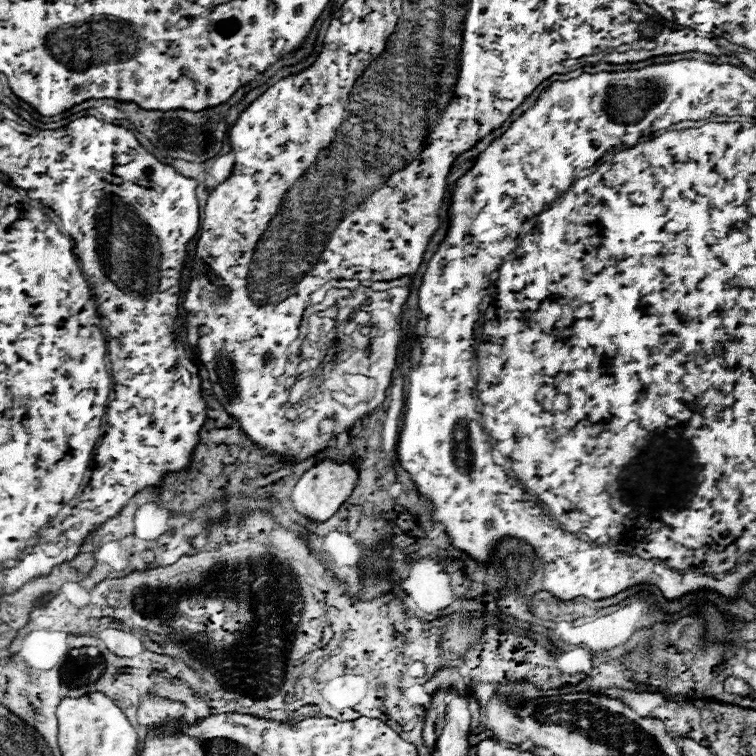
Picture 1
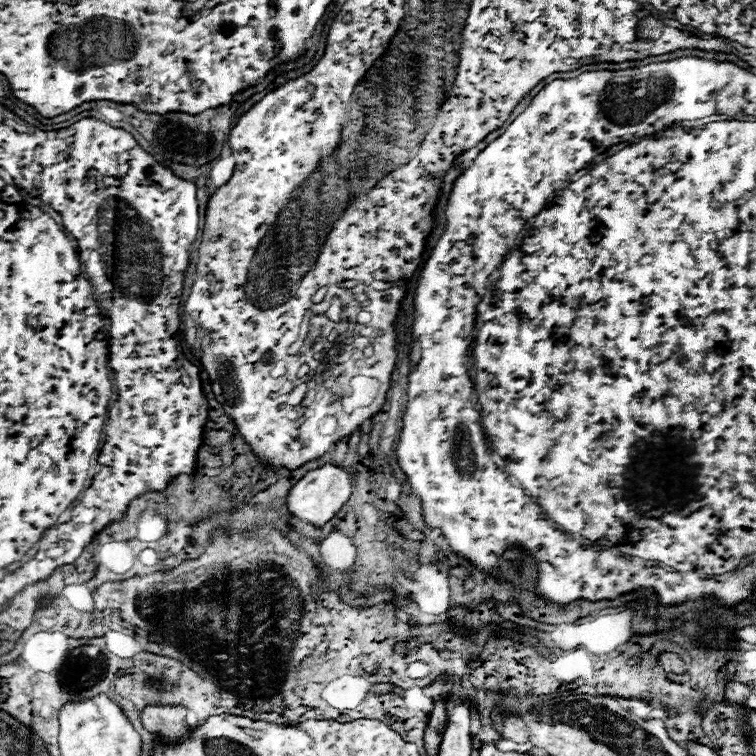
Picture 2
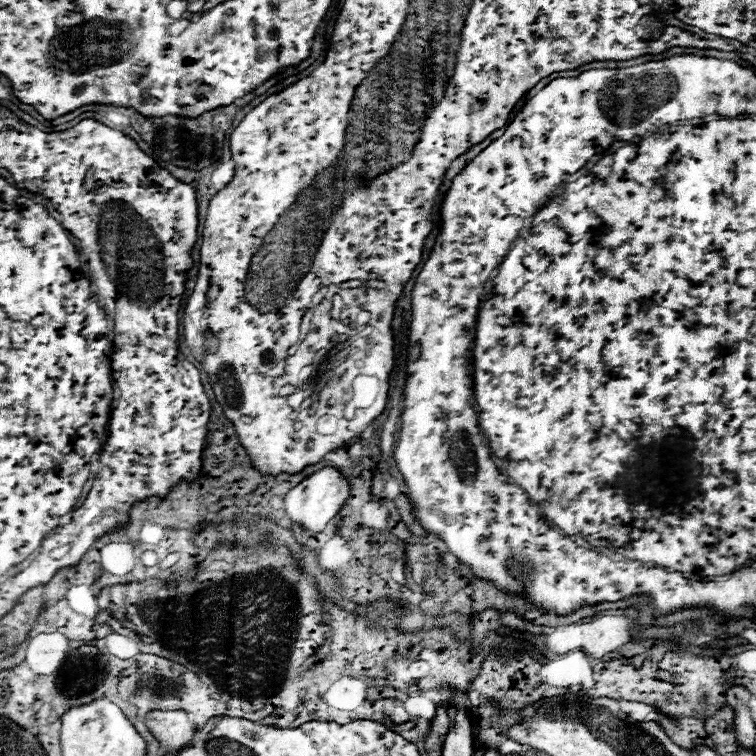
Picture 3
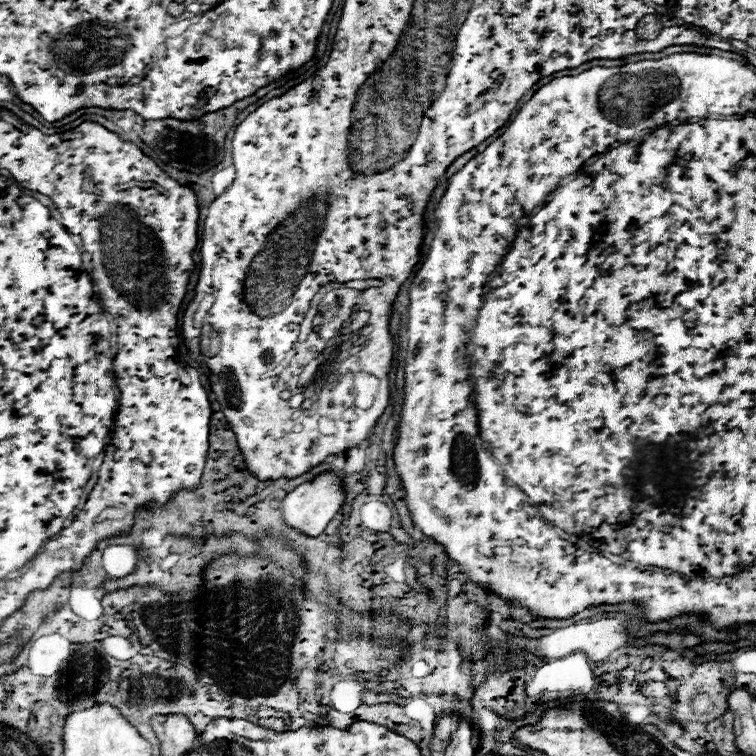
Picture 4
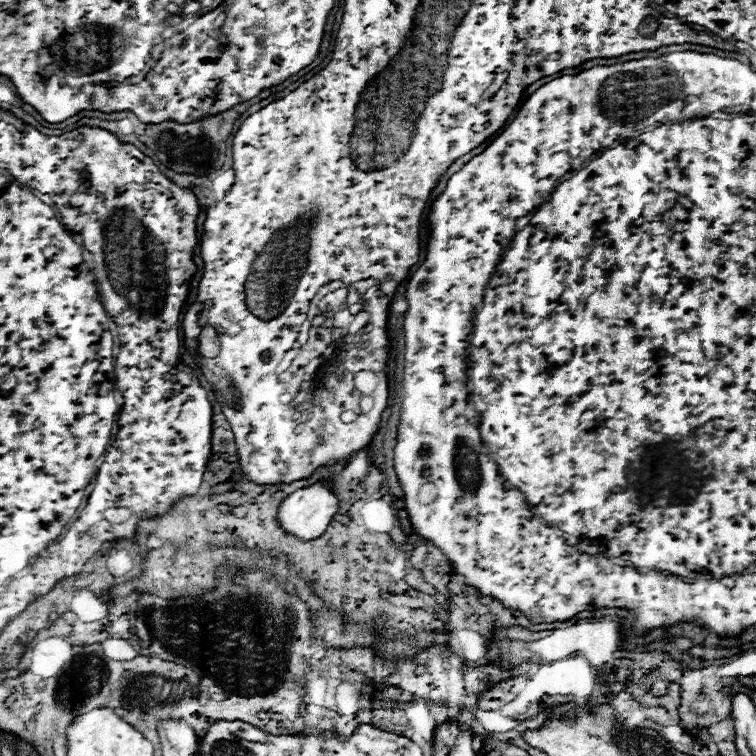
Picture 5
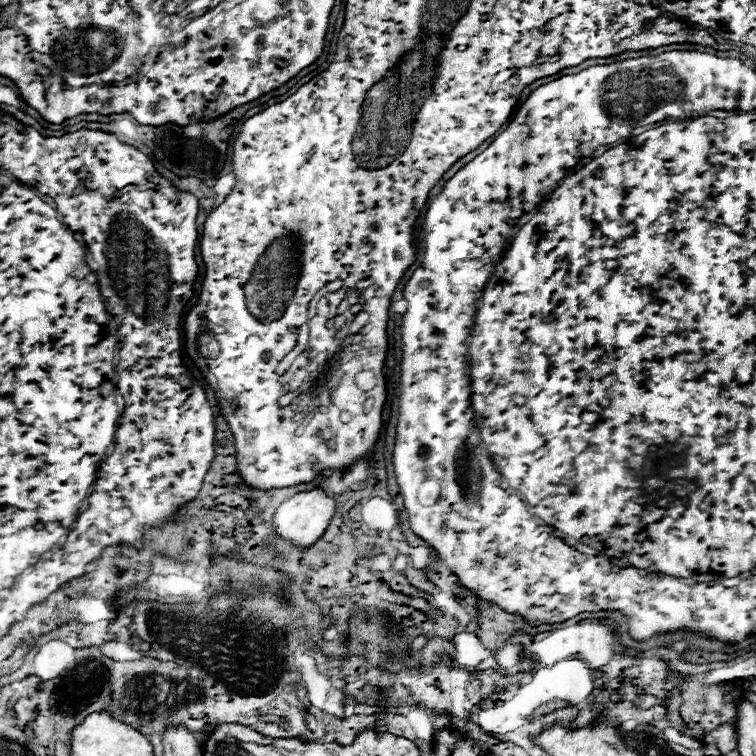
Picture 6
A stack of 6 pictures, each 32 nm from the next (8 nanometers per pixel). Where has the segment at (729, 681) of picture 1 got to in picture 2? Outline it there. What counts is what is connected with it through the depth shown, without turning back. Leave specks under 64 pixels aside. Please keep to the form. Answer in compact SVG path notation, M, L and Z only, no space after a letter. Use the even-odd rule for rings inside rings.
M728 682L726 686L726 702L730 706L738 706L742 710L746 710L744 702L750 698L750 688L740 684L740 682Z

